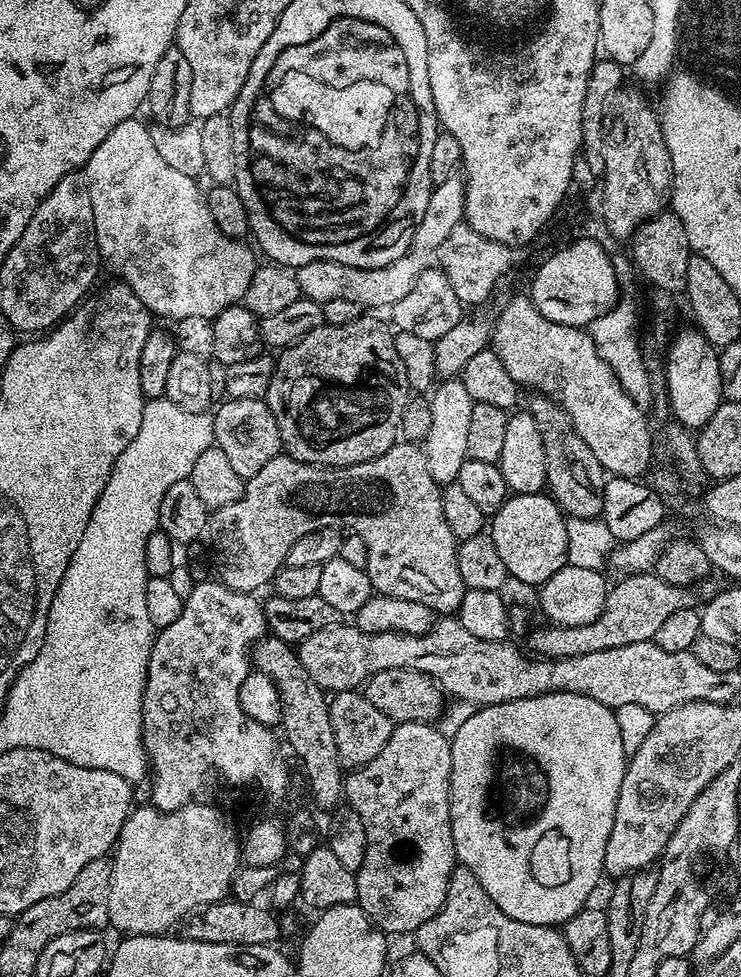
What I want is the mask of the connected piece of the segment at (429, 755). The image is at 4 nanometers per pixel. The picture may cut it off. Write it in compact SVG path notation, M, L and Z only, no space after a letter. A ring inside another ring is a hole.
M428 722L422 724L396 724L390 734L390 742L386 742L386 746L382 746L382 754L378 754L378 758L366 762L360 768L351 769L351 771L343 777L343 799L354 810L358 810L358 818L362 818L362 826L366 826L365 857L362 858L362 866L355 872L356 900L362 911L368 915L368 919L385 934L393 934L392 932L415 933L416 929L423 926L426 922L430 922L430 918L434 918L438 914L438 910L442 910L442 906L446 902L446 890L450 886L452 871L458 867L456 847L454 846L454 838L452 837L452 819L450 818L451 793L452 745L447 735L444 737L443 734L436 729L436 726Z

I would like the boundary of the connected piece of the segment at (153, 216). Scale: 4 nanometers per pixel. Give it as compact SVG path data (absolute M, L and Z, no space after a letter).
M130 118L126 122L122 122L118 126L114 126L114 130L110 130L110 134L106 134L106 138L102 142L102 146L98 146L94 150L94 154L90 154L87 164L84 165L82 171L88 178L88 189L90 190L90 206L94 206L94 230L96 231L96 248L100 252L101 261L105 265L108 264L117 272L119 279L123 283L130 286L130 290L137 296L145 308L157 317L169 316L169 321L175 322L182 318L206 318L212 320L220 312L228 307L235 305L237 302L243 301L246 286L250 286L250 278L255 274L258 267L256 261L257 253L244 245L245 241L240 238L233 238L231 235L225 234L216 224L214 214L208 209L208 202L205 193L200 192L200 188L195 179L186 174L182 174L178 170L174 170L174 166L162 160L162 154L158 154L158 146L154 146L154 142L148 133L149 125L139 124L139 119Z

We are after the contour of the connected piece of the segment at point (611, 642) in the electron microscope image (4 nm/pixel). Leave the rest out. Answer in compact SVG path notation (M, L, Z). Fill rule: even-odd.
M655 571L634 572L620 579L624 580L618 581L616 585L613 583L608 588L605 609L594 622L573 628L540 628L532 636L531 651L540 658L555 658L594 654L594 650L610 650L614 646L630 646L630 642L653 639L658 634L662 622L666 622L666 618L670 618L674 610L689 607L689 589L663 580Z

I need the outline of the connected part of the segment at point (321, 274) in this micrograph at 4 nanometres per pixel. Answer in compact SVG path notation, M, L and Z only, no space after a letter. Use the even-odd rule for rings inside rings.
M405 258L381 268L359 268L358 266L346 266L342 262L334 262L333 260L315 260L314 262L306 262L302 267L295 269L294 275L300 287L301 297L305 300L323 302L330 298L347 298L352 302L358 302L368 310L376 310L372 308L388 310L393 304L397 304L399 300L406 298L406 294L410 294L410 290L414 286L418 268L415 268L410 261L411 259Z

